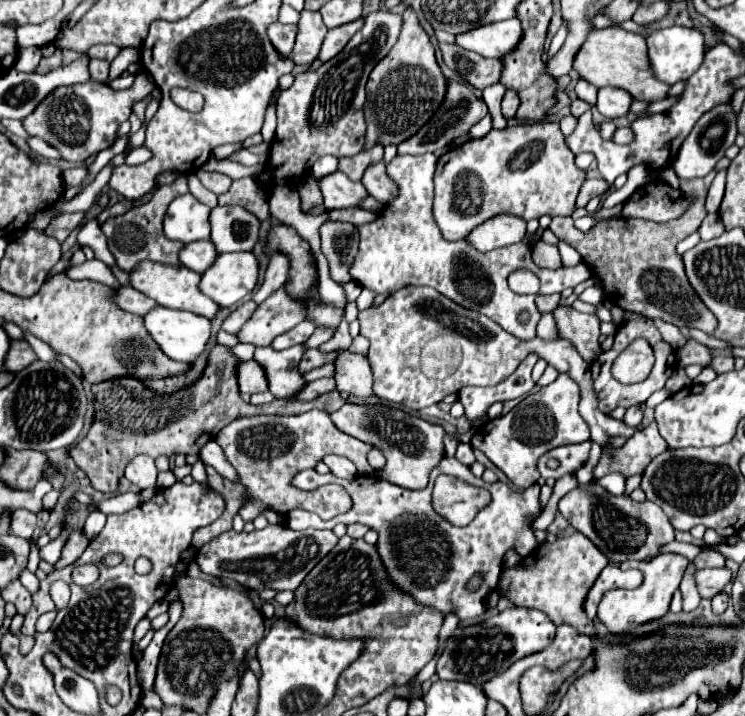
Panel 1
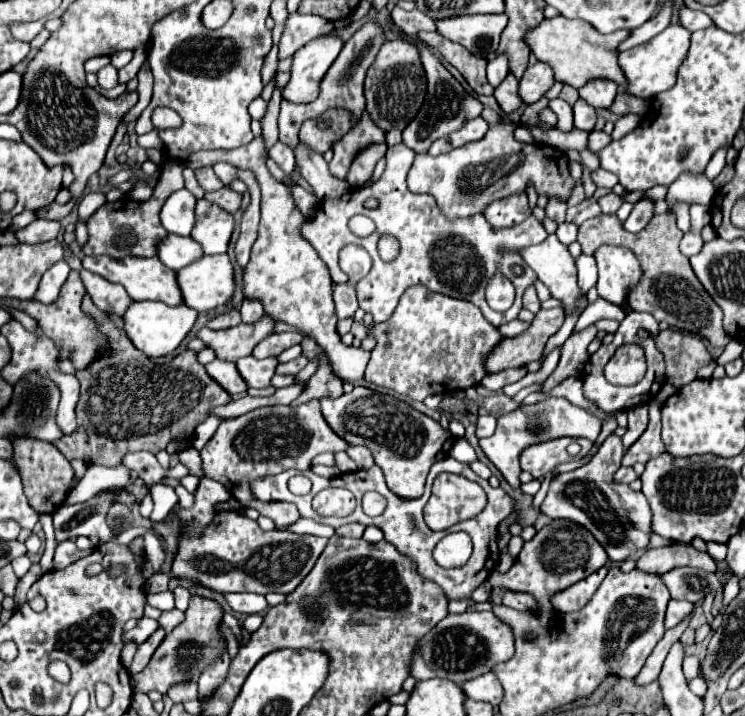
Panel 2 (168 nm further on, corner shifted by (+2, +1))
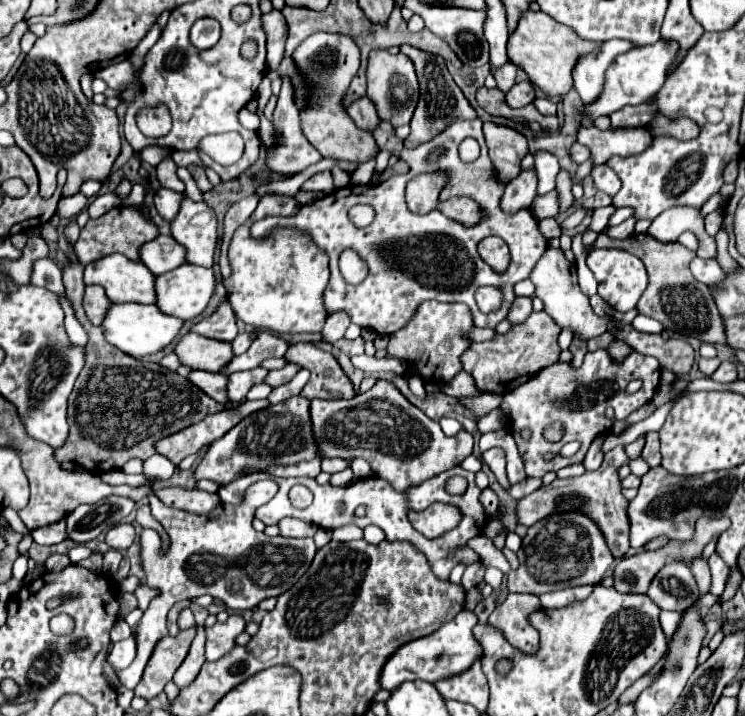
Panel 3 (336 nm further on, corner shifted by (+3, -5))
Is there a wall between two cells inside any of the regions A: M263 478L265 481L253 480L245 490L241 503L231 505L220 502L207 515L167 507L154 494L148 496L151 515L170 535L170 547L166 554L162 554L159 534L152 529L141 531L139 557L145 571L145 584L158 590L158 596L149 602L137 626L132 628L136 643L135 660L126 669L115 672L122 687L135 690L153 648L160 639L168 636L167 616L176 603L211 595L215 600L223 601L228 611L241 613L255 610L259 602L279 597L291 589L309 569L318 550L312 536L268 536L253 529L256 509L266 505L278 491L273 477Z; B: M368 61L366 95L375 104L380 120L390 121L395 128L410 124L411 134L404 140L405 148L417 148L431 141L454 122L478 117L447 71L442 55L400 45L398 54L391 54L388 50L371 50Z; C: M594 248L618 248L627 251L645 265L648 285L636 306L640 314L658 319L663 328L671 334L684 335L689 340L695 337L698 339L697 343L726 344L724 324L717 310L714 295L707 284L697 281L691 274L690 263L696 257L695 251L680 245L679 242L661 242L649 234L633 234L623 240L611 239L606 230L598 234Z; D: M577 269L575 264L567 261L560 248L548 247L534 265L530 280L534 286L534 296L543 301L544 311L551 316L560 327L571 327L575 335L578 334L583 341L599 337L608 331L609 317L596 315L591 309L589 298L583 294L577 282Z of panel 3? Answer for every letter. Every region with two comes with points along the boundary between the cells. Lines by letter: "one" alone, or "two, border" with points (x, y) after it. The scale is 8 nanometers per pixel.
A: one
B: two, border (400, 53), (402, 52), (412, 63), (419, 88), (419, 95), (410, 118), (410, 123)
C: one
D: one

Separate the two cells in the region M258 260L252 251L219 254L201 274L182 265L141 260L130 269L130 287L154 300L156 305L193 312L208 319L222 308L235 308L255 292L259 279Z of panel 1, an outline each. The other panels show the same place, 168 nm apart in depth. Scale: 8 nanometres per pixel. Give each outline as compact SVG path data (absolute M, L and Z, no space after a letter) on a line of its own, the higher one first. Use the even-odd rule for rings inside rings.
M252 251L219 254L216 261L199 274L199 290L220 309L235 308L255 292L258 262Z
M141 260L134 268L130 269L130 287L146 295L148 299L154 300L156 305L173 310L193 312L208 319L215 317L220 311L220 307L213 303L199 290L199 275L182 265L161 264L150 260Z

